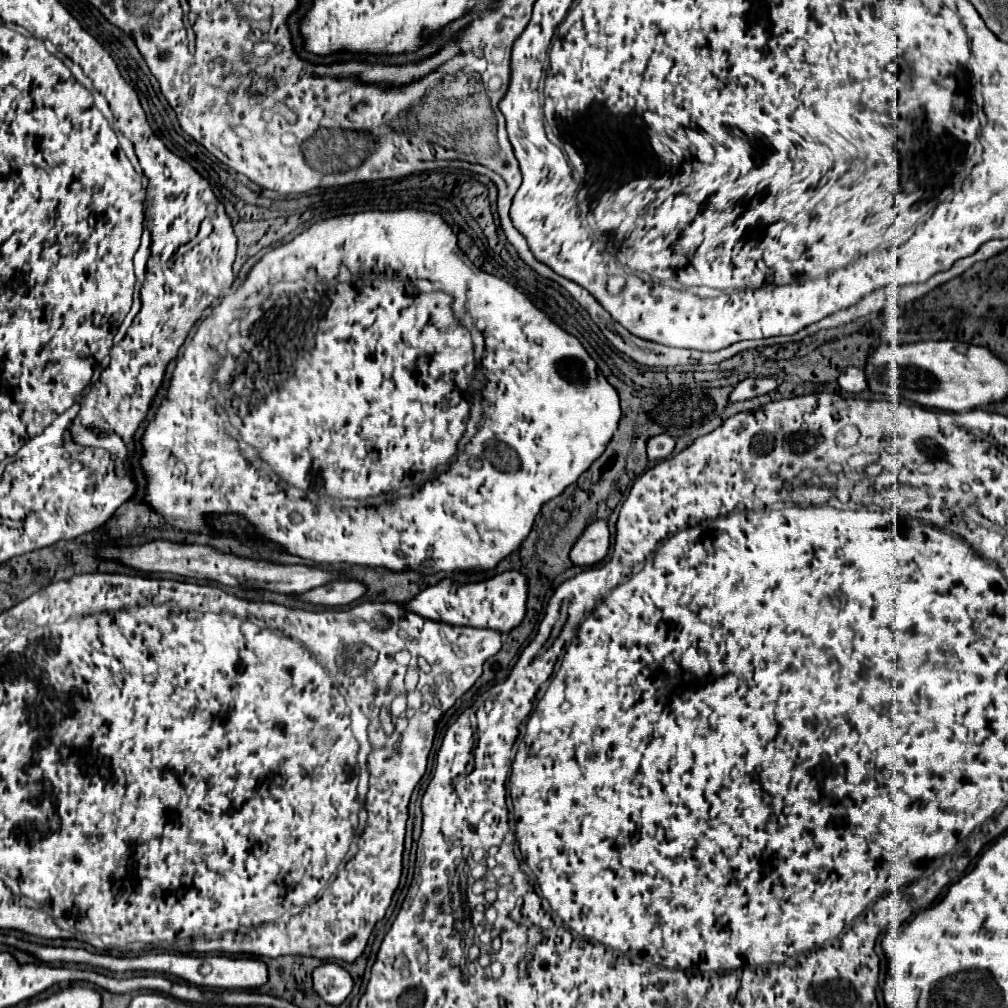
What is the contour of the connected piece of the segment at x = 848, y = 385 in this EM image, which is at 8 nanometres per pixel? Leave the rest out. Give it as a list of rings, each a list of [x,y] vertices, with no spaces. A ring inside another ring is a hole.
[[[852,366],[844,368],[844,370],[840,372],[840,376],[838,376],[838,384],[840,384],[842,390],[852,392],[852,394],[866,390],[864,370],[862,370],[862,368],[852,368]]]

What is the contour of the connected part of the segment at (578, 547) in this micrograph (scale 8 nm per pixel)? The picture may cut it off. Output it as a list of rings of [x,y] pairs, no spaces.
[[[604,520],[592,522],[572,546],[570,560],[574,566],[598,564],[608,554],[608,546],[610,546],[610,532],[606,522]]]

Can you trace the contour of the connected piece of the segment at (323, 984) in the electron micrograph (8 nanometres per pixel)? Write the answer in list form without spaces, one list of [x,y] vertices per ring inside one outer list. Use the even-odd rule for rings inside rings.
[[[322,964],[314,970],[314,990],[316,994],[332,1004],[338,1006],[346,1000],[346,996],[352,992],[352,978],[340,964]]]

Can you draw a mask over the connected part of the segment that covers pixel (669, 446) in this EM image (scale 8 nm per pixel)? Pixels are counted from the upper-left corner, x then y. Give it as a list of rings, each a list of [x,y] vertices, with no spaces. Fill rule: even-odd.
[[[658,434],[658,436],[652,436],[648,440],[648,458],[650,460],[664,460],[672,454],[674,450],[674,438],[670,438],[668,434]]]

